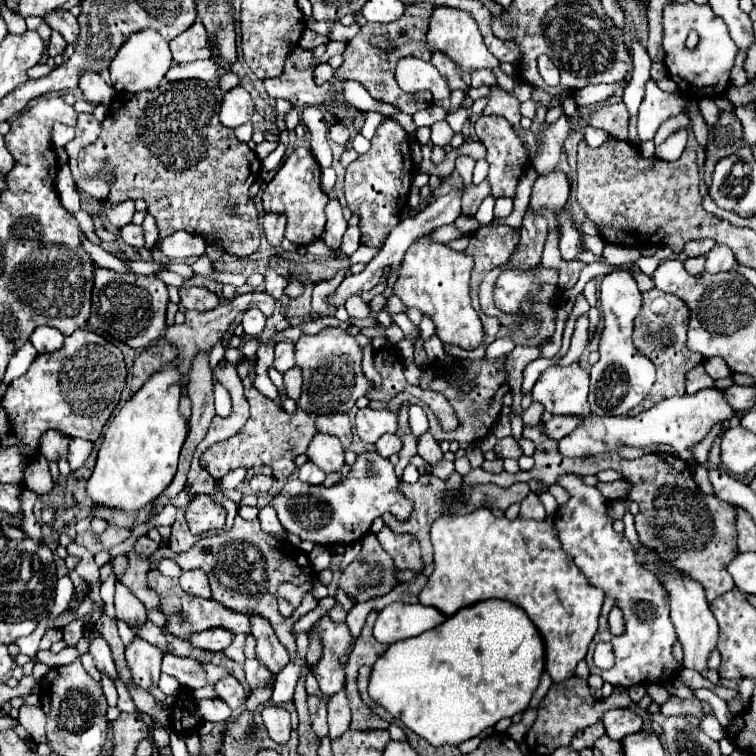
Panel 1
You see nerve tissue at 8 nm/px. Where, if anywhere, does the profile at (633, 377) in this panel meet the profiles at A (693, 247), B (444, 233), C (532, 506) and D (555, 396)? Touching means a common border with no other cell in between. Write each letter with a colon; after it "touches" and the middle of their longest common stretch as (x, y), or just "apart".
A: apart
B: apart
C: apart
D: touches (588, 393)

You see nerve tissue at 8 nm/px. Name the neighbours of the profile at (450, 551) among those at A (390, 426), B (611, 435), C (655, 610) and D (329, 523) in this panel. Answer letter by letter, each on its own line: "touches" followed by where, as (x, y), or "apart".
A: apart
B: apart
C: touches (587, 582)
D: apart

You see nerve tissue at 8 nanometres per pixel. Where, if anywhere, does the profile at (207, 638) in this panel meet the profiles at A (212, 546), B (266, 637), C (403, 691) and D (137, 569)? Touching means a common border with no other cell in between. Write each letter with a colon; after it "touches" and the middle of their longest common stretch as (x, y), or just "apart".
A: apart
B: apart
C: apart
D: apart

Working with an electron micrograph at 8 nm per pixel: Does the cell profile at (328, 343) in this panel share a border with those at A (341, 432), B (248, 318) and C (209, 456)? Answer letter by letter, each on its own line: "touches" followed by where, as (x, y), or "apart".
A: touches (333, 413)
B: apart
C: touches (307, 411)

